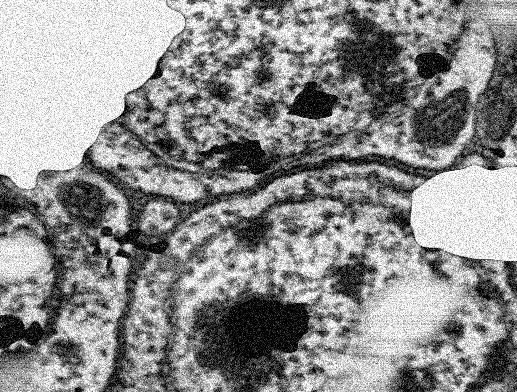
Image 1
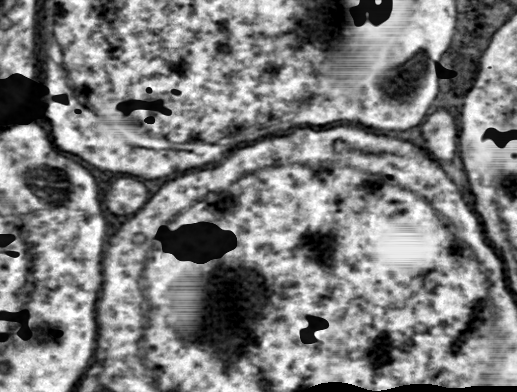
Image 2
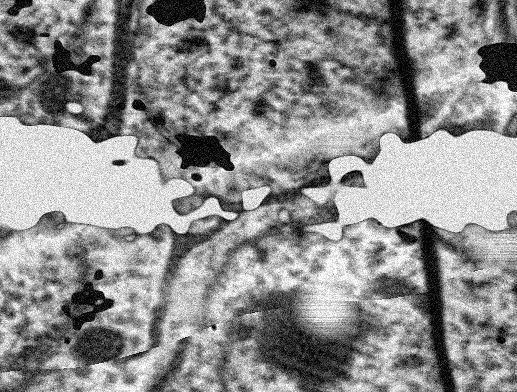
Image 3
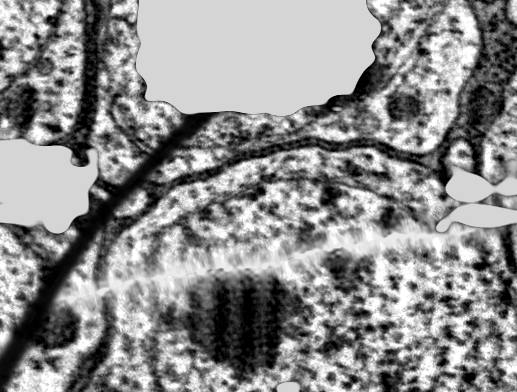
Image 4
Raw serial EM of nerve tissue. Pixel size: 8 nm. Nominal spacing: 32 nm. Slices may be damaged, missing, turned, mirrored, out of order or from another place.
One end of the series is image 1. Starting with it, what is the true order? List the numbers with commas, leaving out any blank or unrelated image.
1, 2, 3, 4

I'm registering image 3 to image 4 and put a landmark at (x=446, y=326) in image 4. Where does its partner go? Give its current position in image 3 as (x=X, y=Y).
(x=484, y=350)

